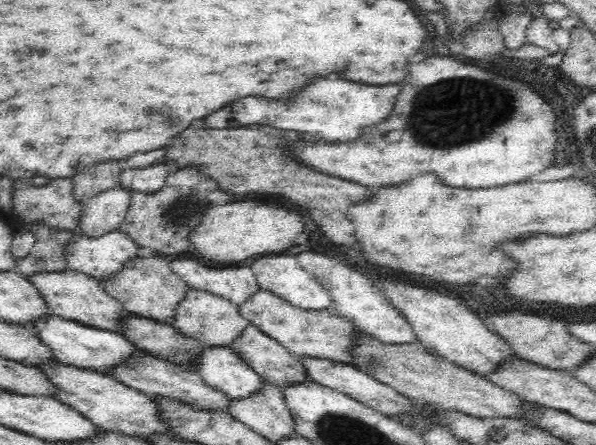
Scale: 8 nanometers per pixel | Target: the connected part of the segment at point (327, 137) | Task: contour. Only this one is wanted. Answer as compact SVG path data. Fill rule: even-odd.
M315 80L311 86L301 90L289 104L271 102L265 98L243 98L219 112L207 116L207 126L214 130L237 130L247 126L267 126L281 131L301 132L313 141L331 144L357 142L365 128L387 122L393 114L396 98L403 90L402 83L394 85L353 84L345 80Z

